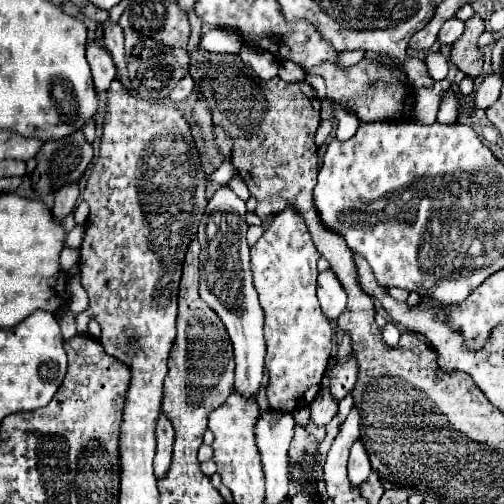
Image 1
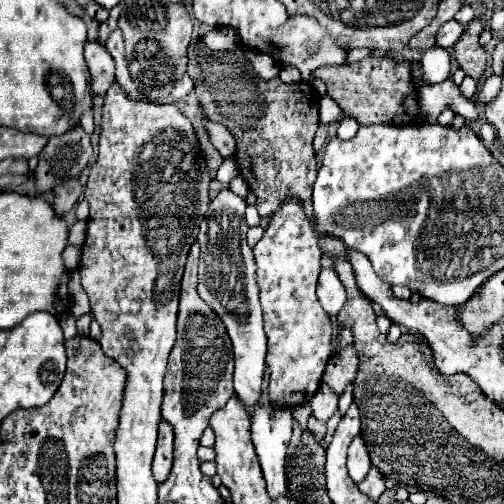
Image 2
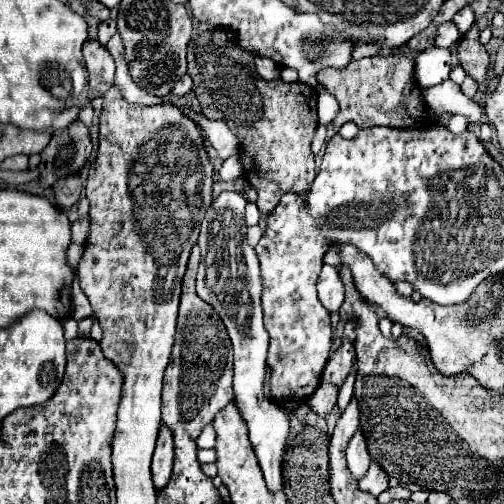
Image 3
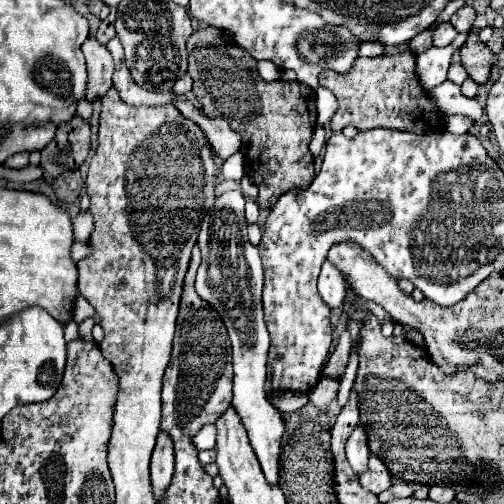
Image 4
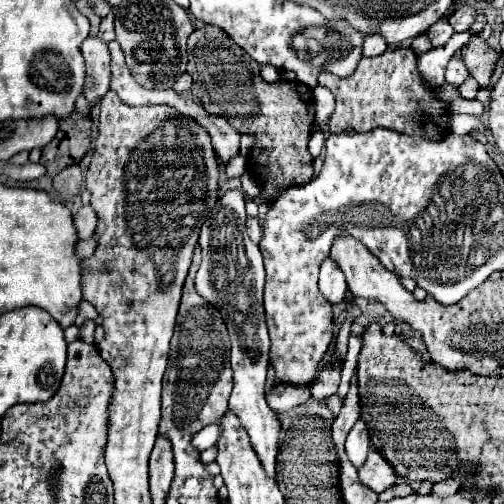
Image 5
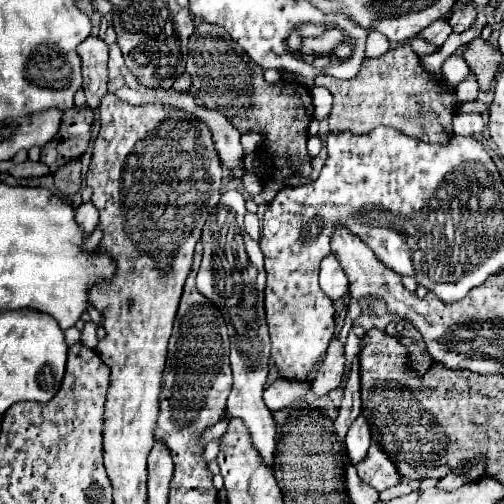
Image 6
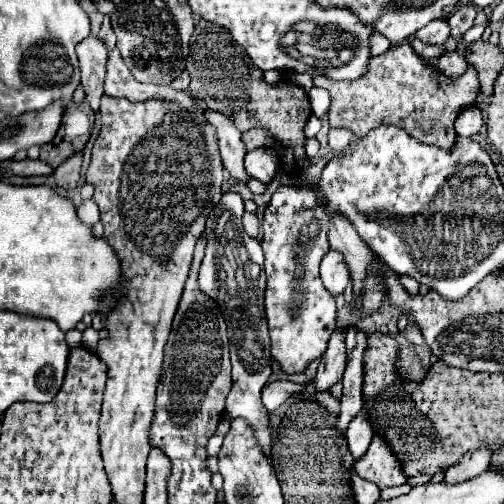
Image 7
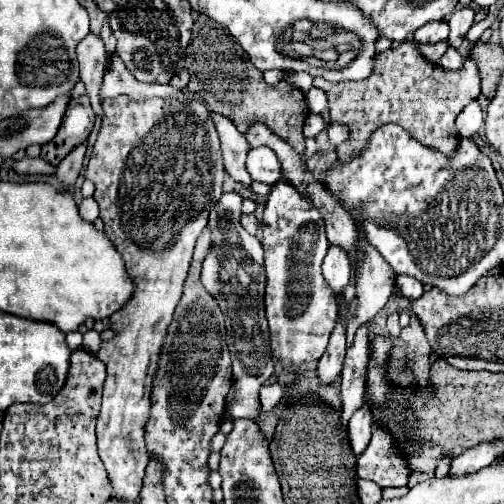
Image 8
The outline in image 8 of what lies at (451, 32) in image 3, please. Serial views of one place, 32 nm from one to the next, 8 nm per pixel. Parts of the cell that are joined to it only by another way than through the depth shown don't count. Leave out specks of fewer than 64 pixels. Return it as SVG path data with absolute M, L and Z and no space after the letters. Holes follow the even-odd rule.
M432 22L432 24L424 24L424 28L418 28L414 32L414 42L418 44L436 44L440 40L448 38L448 24L446 22Z

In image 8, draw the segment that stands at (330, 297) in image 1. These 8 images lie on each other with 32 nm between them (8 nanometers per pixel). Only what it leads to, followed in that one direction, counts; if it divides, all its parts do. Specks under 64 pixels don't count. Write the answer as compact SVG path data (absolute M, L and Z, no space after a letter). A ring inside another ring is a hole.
M330 246L328 254L324 258L324 264L322 264L322 274L324 274L324 280L328 282L328 286L336 294L340 294L352 276L348 254L340 252L340 248L336 248L336 246Z

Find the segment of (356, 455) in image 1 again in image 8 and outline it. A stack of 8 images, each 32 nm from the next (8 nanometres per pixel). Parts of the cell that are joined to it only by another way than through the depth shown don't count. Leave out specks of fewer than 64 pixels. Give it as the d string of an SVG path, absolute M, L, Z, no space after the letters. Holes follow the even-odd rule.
M364 402L354 414L352 420L348 422L348 432L350 432L350 444L354 454L362 454L370 442L372 436L372 414L368 402Z

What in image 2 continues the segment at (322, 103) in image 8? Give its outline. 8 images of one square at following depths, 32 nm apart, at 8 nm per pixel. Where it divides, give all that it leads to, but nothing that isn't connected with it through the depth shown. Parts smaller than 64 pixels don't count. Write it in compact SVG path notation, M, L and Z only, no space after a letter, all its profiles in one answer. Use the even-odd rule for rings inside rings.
M326 94L320 98L320 122L330 124L340 116L340 106Z

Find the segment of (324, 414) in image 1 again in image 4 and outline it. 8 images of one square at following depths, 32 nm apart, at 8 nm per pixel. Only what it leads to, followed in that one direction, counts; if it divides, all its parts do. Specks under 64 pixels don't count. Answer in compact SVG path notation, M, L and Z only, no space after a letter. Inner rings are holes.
M324 372L320 374L316 386L312 388L310 392L310 400L318 406L318 408L326 408L330 404L332 398L336 398L336 392L338 392L338 378L334 376L326 376Z

